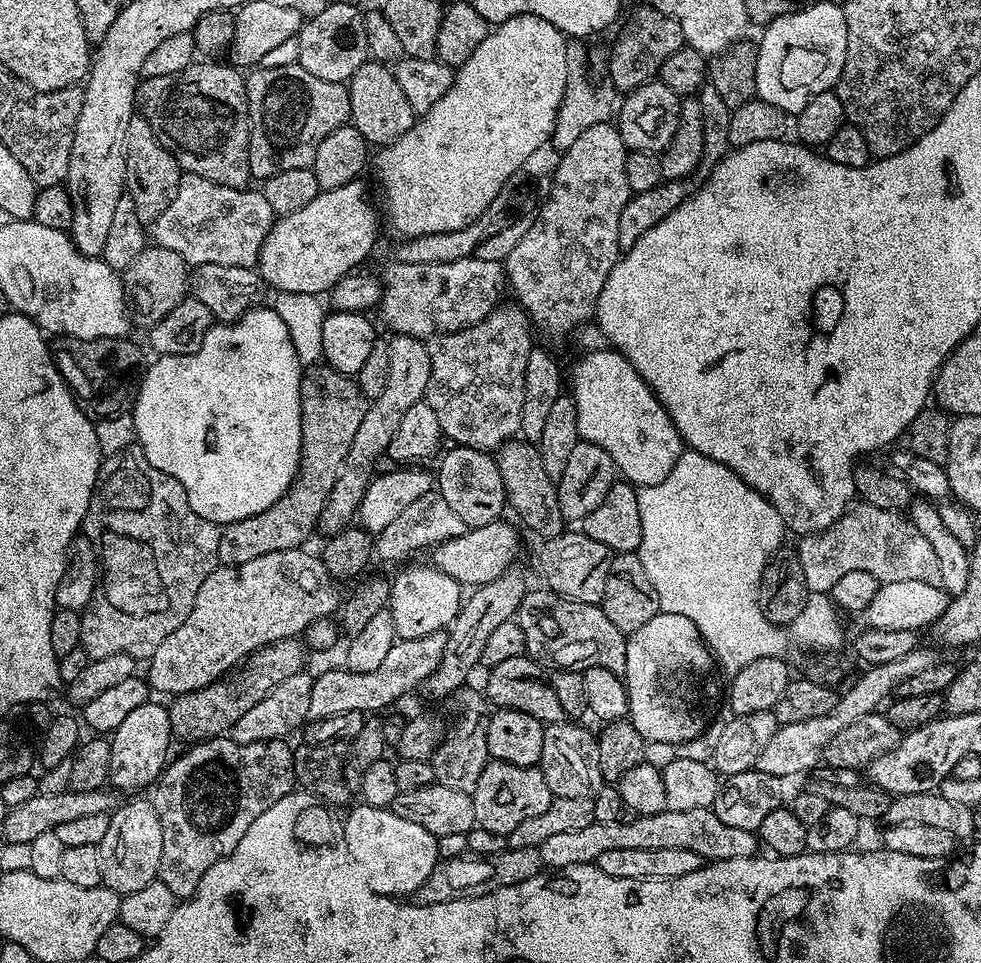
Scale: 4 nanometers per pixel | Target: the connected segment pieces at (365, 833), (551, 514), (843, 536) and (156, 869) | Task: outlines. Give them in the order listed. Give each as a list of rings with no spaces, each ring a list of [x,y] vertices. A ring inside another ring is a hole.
[[[363,802],[357,805],[349,810],[348,817],[343,817],[342,823],[350,858],[354,858],[362,882],[379,896],[411,897],[441,861],[437,836],[418,826],[418,822],[398,818],[391,808],[375,808]]]
[[[513,438],[495,449],[494,457],[498,471],[502,474],[507,507],[516,511],[517,518],[515,519],[521,525],[524,523],[530,531],[537,532],[540,538],[562,534],[566,530],[566,521],[562,510],[558,510],[556,481],[551,480],[546,474],[546,466],[542,466],[542,454],[539,447],[535,443]]]
[[[856,502],[843,512],[824,532],[816,532],[799,541],[798,555],[802,574],[806,574],[809,593],[831,593],[834,582],[853,570],[866,570],[880,584],[890,582],[942,582],[942,569],[930,542],[918,534],[907,515],[890,510],[878,510]]]
[[[132,798],[129,804],[124,804],[115,809],[110,815],[110,826],[106,830],[106,838],[102,838],[102,842],[99,844],[100,857],[102,858],[102,878],[104,879],[103,887],[114,890],[121,894],[127,894],[134,890],[142,890],[142,886],[146,886],[151,880],[157,879],[160,874],[160,863],[162,862],[162,822],[158,822],[158,810],[154,810],[151,799],[144,798],[144,800],[136,800],[140,798]]]

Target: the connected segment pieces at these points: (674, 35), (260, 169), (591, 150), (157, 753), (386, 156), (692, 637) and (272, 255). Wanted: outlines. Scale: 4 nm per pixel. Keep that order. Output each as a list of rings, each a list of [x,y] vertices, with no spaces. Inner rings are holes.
[[[645,6],[638,9],[629,18],[628,25],[621,30],[608,62],[608,76],[620,94],[627,94],[638,86],[657,79],[662,62],[666,62],[666,58],[670,58],[674,50],[683,47],[685,47],[685,42],[682,26],[678,26],[674,18],[662,14],[657,8]]]
[[[299,62],[286,66],[266,68],[257,67],[247,73],[248,113],[252,123],[250,134],[250,170],[257,181],[263,182],[282,174],[282,170],[302,170],[311,168],[314,154],[318,154],[318,145],[326,134],[338,130],[352,119],[350,94],[344,84],[326,82],[323,78],[314,78],[307,70],[302,70]]]
[[[605,122],[583,130],[582,134],[575,139],[574,144],[559,157],[556,173],[552,176],[552,185],[548,188],[548,197],[545,198],[540,213],[530,220],[526,234],[522,234],[518,246],[514,246],[514,250],[510,250],[508,259],[503,261],[507,287],[510,289],[511,295],[512,292],[516,295],[515,303],[524,309],[524,313],[527,314],[537,333],[545,332],[548,336],[562,336],[568,333],[571,335],[585,327],[595,317],[596,304],[600,300],[602,286],[606,286],[606,278],[610,278],[610,270],[614,270],[617,260],[622,255],[618,246],[618,218],[622,218],[622,210],[626,210],[626,202],[634,195],[630,190],[630,182],[626,182],[626,158],[629,151],[630,149],[622,142],[622,134],[615,123]]]
[[[149,702],[132,711],[110,736],[110,774],[111,787],[121,788],[128,794],[136,794],[139,788],[151,789],[159,780],[161,772],[169,763],[168,747],[174,744],[167,707],[162,703]]]
[[[524,16],[512,17],[508,21],[495,25],[489,31],[488,37],[480,43],[480,51],[470,54],[464,64],[455,69],[450,90],[434,106],[430,106],[428,112],[423,113],[413,124],[402,138],[398,138],[392,144],[385,144],[375,153],[374,168],[376,164],[376,180],[380,183],[380,196],[384,199],[384,208],[382,204],[382,216],[392,227],[392,232],[397,238],[407,238],[420,235],[438,234],[444,231],[460,230],[466,225],[474,222],[482,215],[483,211],[490,206],[502,189],[503,184],[515,172],[521,171],[523,165],[539,150],[540,147],[547,145],[552,138],[552,131],[555,128],[556,116],[559,114],[559,108],[563,102],[564,92],[567,90],[567,48],[569,41],[565,35],[559,32],[550,22],[543,21],[540,17]]]
[[[661,612],[646,626],[638,626],[628,636],[626,646],[626,670],[622,679],[628,687],[628,715],[634,730],[642,734],[649,745],[652,744],[684,744],[692,740],[704,728],[704,716],[700,713],[700,691],[704,688],[704,679],[714,669],[712,651],[704,643],[702,634],[690,618],[682,618],[682,614]]]
[[[359,179],[346,186],[322,190],[314,202],[306,202],[302,210],[279,217],[260,251],[258,271],[265,285],[276,292],[290,294],[331,293],[332,287],[349,275],[376,244],[376,235],[382,228],[378,208],[372,205]]]

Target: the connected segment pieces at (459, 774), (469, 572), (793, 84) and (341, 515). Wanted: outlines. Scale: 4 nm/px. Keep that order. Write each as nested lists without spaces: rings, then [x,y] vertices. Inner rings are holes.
[[[465,686],[455,693],[454,700],[460,703],[460,717],[453,722],[452,728],[450,724],[431,759],[436,783],[450,786],[450,790],[462,790],[469,794],[474,790],[478,778],[482,778],[482,770],[490,759],[486,746],[486,733],[488,733],[486,717],[489,715],[490,708],[485,697],[477,689],[476,692],[472,686]]]
[[[499,518],[489,525],[468,528],[458,538],[450,538],[437,544],[430,552],[432,567],[442,570],[442,574],[450,574],[450,578],[454,578],[462,586],[479,586],[486,582],[494,582],[494,578],[498,578],[517,563],[516,555],[520,552],[517,525],[507,524],[505,520]]]
[[[809,3],[807,8],[802,8],[799,12],[791,12],[782,18],[771,20],[763,32],[764,37],[758,40],[756,49],[758,54],[756,94],[759,99],[770,102],[770,106],[778,106],[778,110],[795,114],[802,110],[802,106],[806,106],[806,102],[810,102],[810,98],[835,89],[836,82],[842,74],[842,66],[846,62],[848,41],[844,9],[839,3]]]
[[[393,335],[387,341],[390,354],[390,374],[386,381],[386,390],[378,394],[378,398],[371,401],[354,433],[354,442],[350,442],[350,450],[346,454],[340,473],[336,475],[334,490],[330,490],[330,498],[320,515],[319,527],[325,528],[325,533],[340,532],[349,527],[357,519],[360,503],[368,489],[368,483],[377,475],[376,463],[388,451],[394,434],[398,434],[398,426],[402,423],[406,410],[410,406],[424,400],[426,382],[430,382],[430,354],[427,343],[416,336]],[[392,339],[392,340],[391,340]]]

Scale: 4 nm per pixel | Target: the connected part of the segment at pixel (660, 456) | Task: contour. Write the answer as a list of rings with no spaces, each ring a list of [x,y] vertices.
[[[613,348],[585,351],[572,368],[572,397],[578,415],[578,432],[581,439],[601,446],[613,458],[617,473],[638,488],[649,488],[665,480],[684,451],[684,443],[677,427],[652,388],[633,368],[633,364]]]

